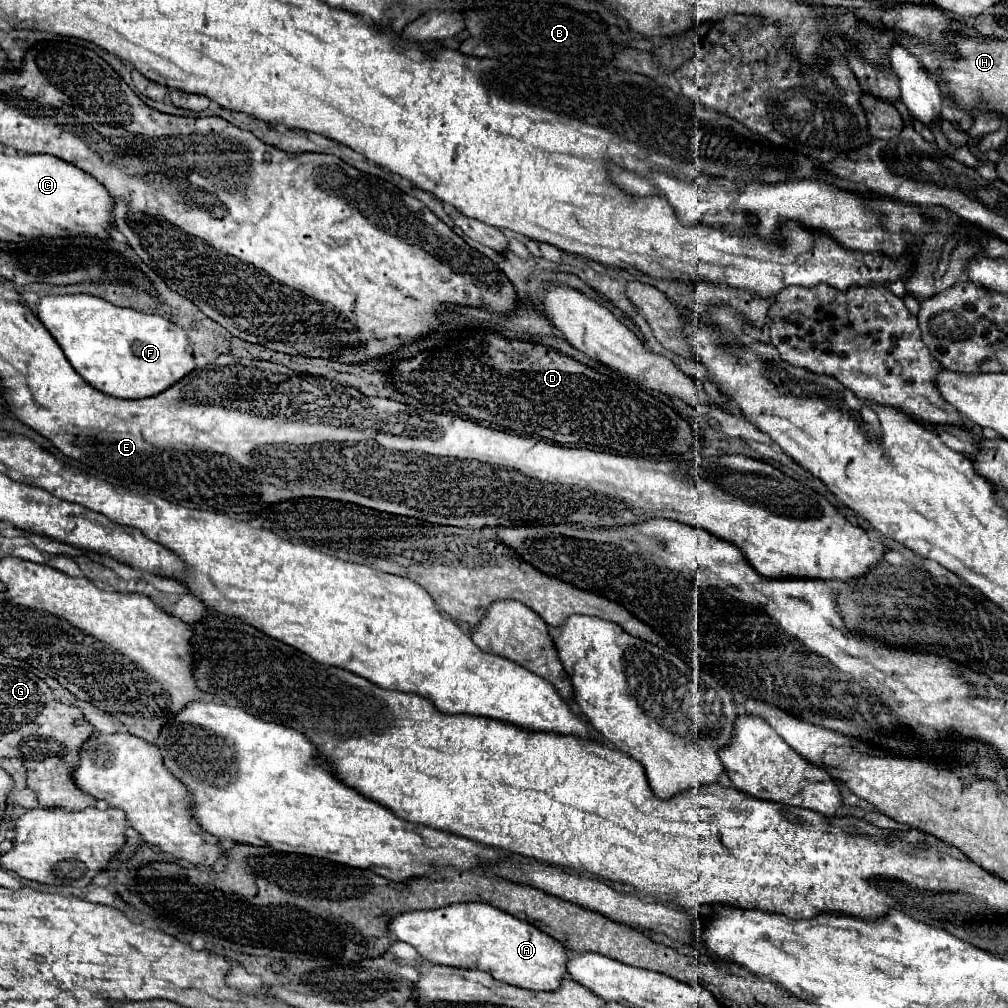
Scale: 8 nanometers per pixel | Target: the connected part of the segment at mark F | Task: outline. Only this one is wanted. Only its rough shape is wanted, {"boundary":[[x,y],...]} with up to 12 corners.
{"boundary":[[86,294],[44,296],[40,322],[114,398],[196,368],[186,332]]}

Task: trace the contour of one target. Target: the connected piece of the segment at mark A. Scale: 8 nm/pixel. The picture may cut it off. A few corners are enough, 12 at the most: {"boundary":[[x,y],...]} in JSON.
{"boundary":[[482,902],[388,930],[430,964],[554,992],[568,950]]}

